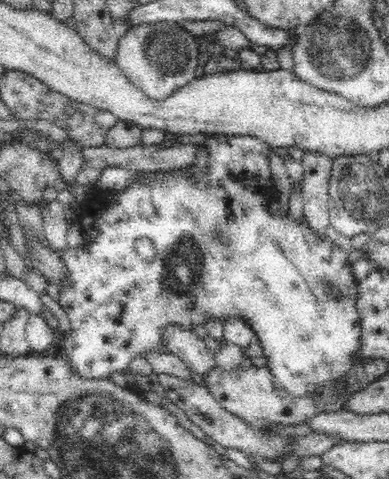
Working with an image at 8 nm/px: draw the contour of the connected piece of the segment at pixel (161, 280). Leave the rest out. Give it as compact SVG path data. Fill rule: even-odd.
M211 135L206 142L206 147L210 147L208 153L209 167L207 171L199 171L193 165L185 167L184 170L193 170L194 175L187 177L181 169L174 171L155 171L145 173L141 177L141 184L131 184L125 188L124 193L117 194L115 198L101 198L103 204L95 204L99 210L97 214L89 214L93 222L91 230L91 240L87 247L79 246L75 249L61 249L58 253L66 268L66 281L59 288L58 303L67 313L71 324L71 334L60 337L60 343L65 349L65 354L72 370L77 376L86 379L107 379L114 372L124 372L128 370L129 362L137 356L145 357L145 352L156 350L157 344L165 343L164 329L167 324L174 324L181 329L191 329L192 326L205 324L205 320L216 318L223 320L231 315L243 315L244 321L253 328L256 339L261 342L263 356L267 359L266 366L270 367L274 379L281 386L291 391L293 395L305 395L323 389L323 393L332 393L332 382L337 381L337 387L343 389L344 402L347 402L355 392L349 390L347 378L349 370L361 361L361 358L352 358L352 354L358 347L360 336L360 326L358 326L357 286L358 282L353 277L353 263L349 261L349 252L336 245L329 237L319 237L305 221L305 216L300 221L295 221L289 214L285 217L279 213L271 213L271 171L269 168L269 152L273 151L267 142L260 138L253 138L252 135ZM139 238L149 238L156 248L155 258L147 261L139 256L135 248L135 242Z

